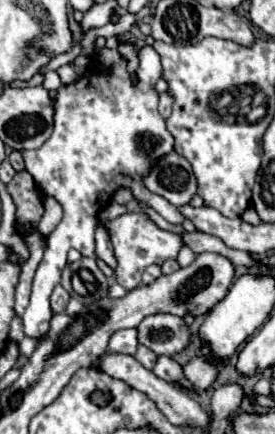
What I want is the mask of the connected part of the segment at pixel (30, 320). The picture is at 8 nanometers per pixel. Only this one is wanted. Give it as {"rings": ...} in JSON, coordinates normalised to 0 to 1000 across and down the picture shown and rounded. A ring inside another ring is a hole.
{"rings":[[[360,88],[345,101],[338,152],[316,175],[185,212],[200,221],[200,295],[185,318],[135,346],[76,346],[91,387],[149,442],[207,456],[229,479],[222,512],[171,548],[171,576],[127,627],[113,696],[84,724],[84,760],[105,779],[149,779],[178,760],[178,733],[193,724],[178,682],[222,645],[244,581],[280,571],[302,590],[345,585],[338,535],[360,479],[404,461],[433,429],[476,433],[491,461],[542,470],[607,512],[658,518],[673,507],[629,470],[513,424],[513,410],[549,392],[564,369],[629,346],[629,313],[607,304],[600,276],[571,258],[578,217],[564,212],[564,189],[585,180],[578,124],[549,106],[505,115],[505,194],[484,198],[455,138],[425,115],[389,115],[375,101],[382,92]],[[360,157],[396,157],[411,171],[382,175]]]}

